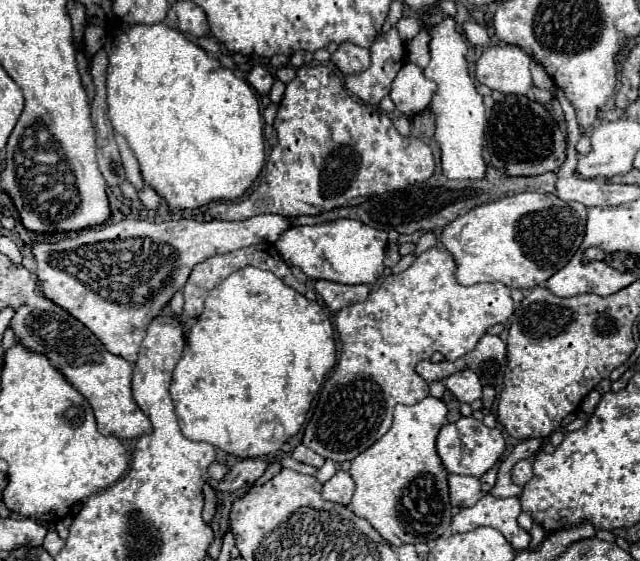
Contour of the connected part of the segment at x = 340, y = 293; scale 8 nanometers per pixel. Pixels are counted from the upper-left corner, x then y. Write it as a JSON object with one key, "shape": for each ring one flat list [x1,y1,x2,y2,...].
{"shape":[[319,279,315,283,315,291,323,297,323,301,329,307,329,311,337,313,345,305,365,301,371,289,369,289,369,285,343,285,343,283]]}

